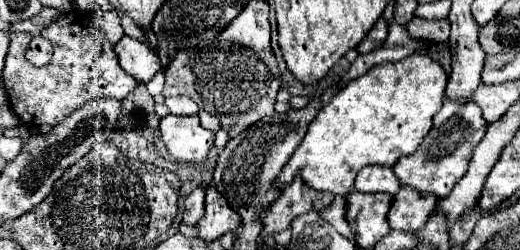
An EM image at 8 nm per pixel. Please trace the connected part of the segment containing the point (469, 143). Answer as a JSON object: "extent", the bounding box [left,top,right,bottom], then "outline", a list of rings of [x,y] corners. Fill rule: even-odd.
{"extent":[394,102,488,198],"outline":[[[468,102],[458,114],[448,118],[442,126],[432,128],[416,152],[402,156],[394,164],[396,178],[400,180],[402,186],[408,186],[424,196],[428,196],[428,194],[432,194],[436,198],[448,196],[452,186],[466,174],[468,162],[472,158],[472,150],[484,138],[486,128],[488,128],[488,124],[482,118],[482,110],[474,102]]]}

